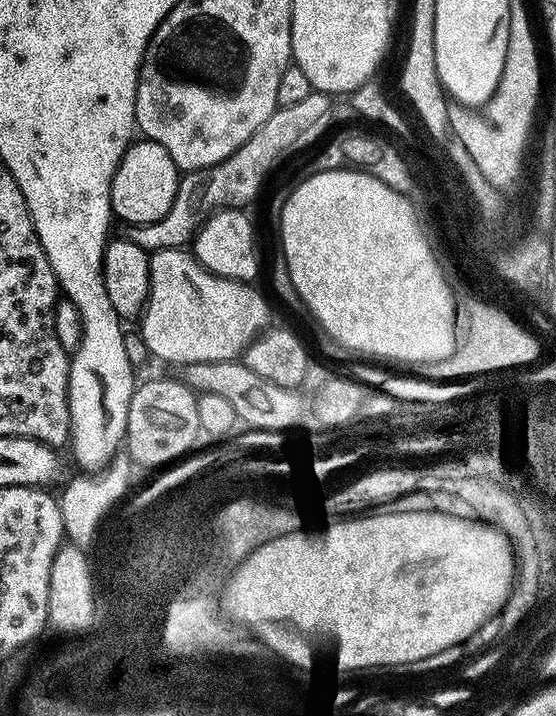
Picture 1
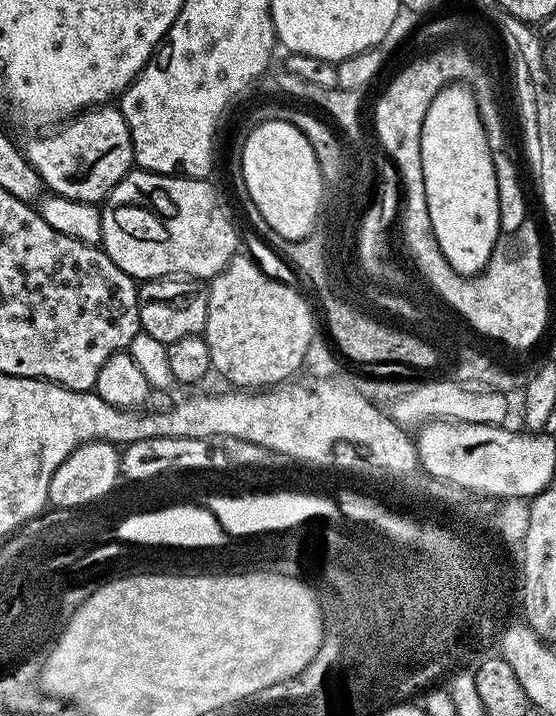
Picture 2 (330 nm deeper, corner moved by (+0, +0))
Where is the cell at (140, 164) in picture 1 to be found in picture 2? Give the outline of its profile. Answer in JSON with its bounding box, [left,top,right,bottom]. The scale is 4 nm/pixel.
[23,106,133,204]

